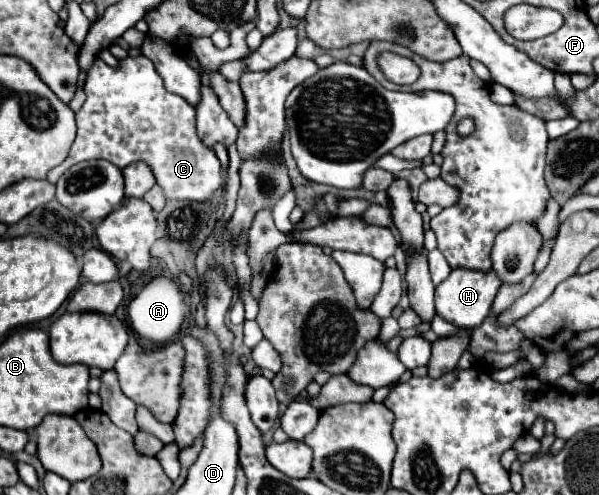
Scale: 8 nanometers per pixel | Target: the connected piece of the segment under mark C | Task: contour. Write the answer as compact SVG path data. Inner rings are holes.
M127 56L121 60L119 68L95 60L83 90L87 100L75 114L77 138L69 156L49 172L49 182L55 184L59 176L77 162L103 158L111 160L117 168L139 160L145 162L167 200L207 202L213 198L215 190L223 186L221 164L215 152L205 148L195 134L195 108L165 90L151 60L145 56Z

